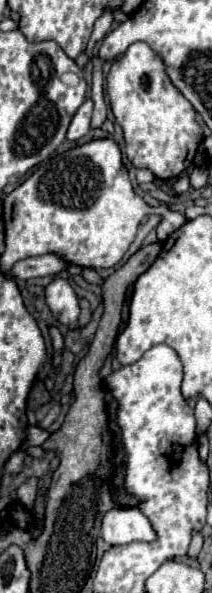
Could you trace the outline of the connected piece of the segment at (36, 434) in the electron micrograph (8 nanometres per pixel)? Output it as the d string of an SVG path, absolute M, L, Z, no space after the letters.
M29 426L27 428L27 436L25 436L25 442L21 444L19 450L27 450L29 446L43 446L43 442L47 440L47 432L41 430L41 428L35 428L35 426Z

